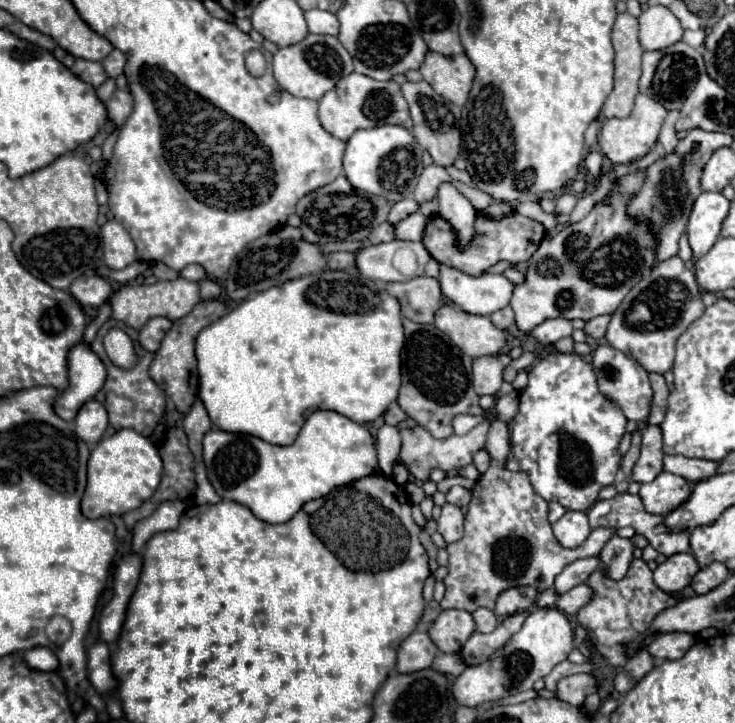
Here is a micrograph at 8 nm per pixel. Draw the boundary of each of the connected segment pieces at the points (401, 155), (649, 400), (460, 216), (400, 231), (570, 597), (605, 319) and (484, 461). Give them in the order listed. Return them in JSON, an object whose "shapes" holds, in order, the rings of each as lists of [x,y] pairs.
{"shapes":[[[[383,124],[367,130],[357,130],[347,140],[343,170],[355,190],[385,196],[389,202],[409,198],[423,172],[423,150],[415,136],[397,124]]],[[[611,346],[595,348],[591,364],[593,364],[597,380],[601,384],[601,392],[605,392],[605,396],[609,396],[613,402],[619,404],[625,418],[635,420],[635,422],[645,422],[647,416],[651,414],[651,406],[653,406],[653,390],[651,390],[649,378],[647,378],[647,370],[635,358],[623,354],[621,350],[615,350]]],[[[443,182],[437,190],[439,200],[439,212],[453,224],[453,230],[457,232],[457,238],[461,244],[469,244],[473,234],[473,220],[475,220],[475,208],[473,204],[451,184]]],[[[413,212],[395,226],[397,238],[399,240],[421,240],[425,224],[427,224],[427,216],[423,216],[421,212]]],[[[579,584],[575,588],[571,588],[569,592],[561,594],[559,600],[557,600],[557,608],[565,614],[577,614],[587,602],[589,602],[589,596],[593,592],[589,592],[589,586],[587,584]]],[[[603,314],[603,316],[595,316],[591,318],[587,324],[585,324],[585,332],[597,340],[603,340],[605,338],[605,330],[609,326],[609,320],[611,320],[611,314]]],[[[481,450],[481,452],[477,452],[477,456],[473,458],[473,464],[477,466],[477,470],[483,474],[483,472],[487,472],[487,468],[491,466],[491,454],[487,452],[487,450]]]]}

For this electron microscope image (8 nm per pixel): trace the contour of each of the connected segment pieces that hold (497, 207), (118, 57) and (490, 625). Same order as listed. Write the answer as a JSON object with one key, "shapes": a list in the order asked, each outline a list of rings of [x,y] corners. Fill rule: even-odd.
{"shapes":[[[[491,204],[491,206],[487,206],[483,212],[485,212],[487,216],[491,216],[491,218],[501,218],[501,216],[513,212],[513,208],[507,206],[507,204]]],[[[113,48],[113,52],[103,60],[103,68],[105,68],[105,72],[107,72],[107,76],[109,76],[109,78],[117,78],[119,74],[123,74],[125,62],[127,62],[125,54],[123,54],[121,50]]],[[[477,608],[473,612],[473,618],[477,624],[477,632],[493,632],[493,628],[497,626],[497,616],[489,608]]]]}

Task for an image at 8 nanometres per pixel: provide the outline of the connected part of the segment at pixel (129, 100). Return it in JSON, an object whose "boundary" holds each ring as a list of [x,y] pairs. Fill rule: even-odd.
{"boundary":[[[115,90],[113,98],[107,102],[107,112],[109,118],[121,126],[133,112],[133,94],[129,90]]]}

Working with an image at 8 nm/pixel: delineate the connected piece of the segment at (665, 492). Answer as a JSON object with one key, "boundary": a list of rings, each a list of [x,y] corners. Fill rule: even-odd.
{"boundary":[[[661,472],[653,482],[641,484],[639,496],[643,500],[643,506],[651,514],[667,516],[673,512],[673,508],[679,508],[689,500],[689,484],[671,472]]]}

